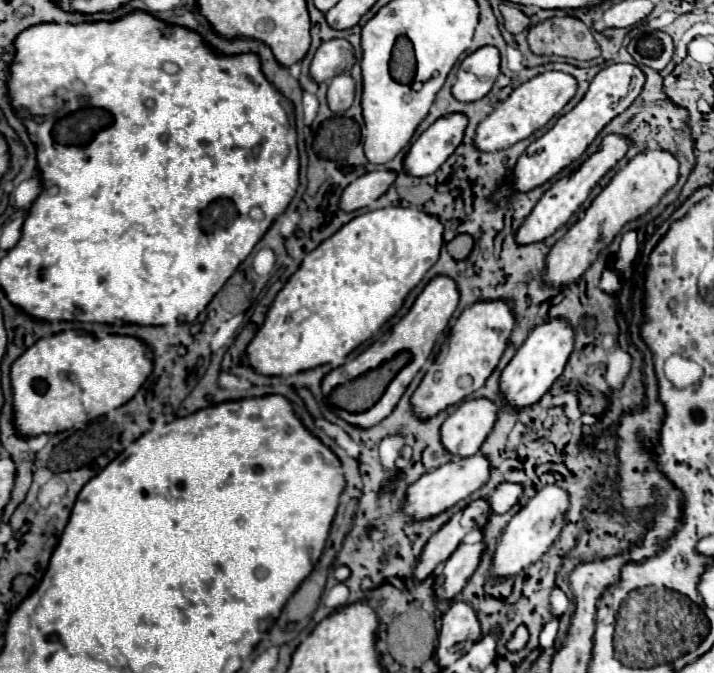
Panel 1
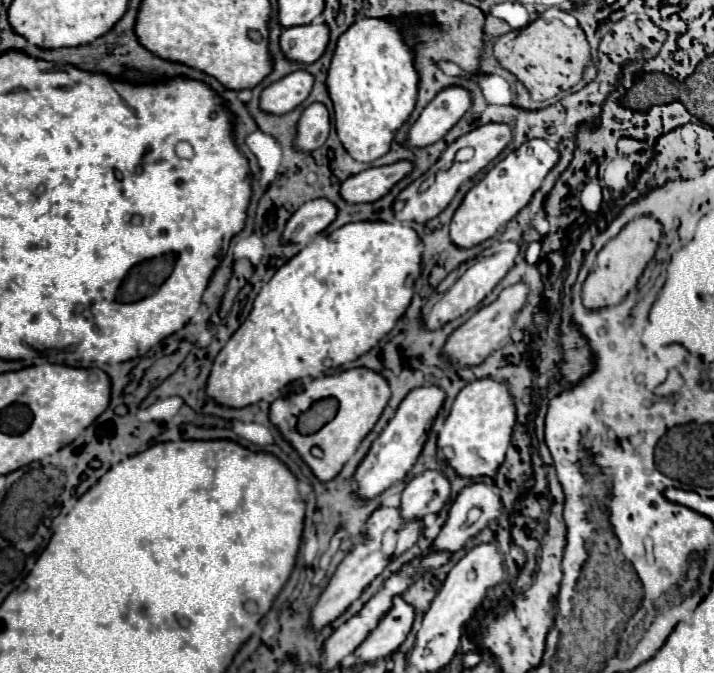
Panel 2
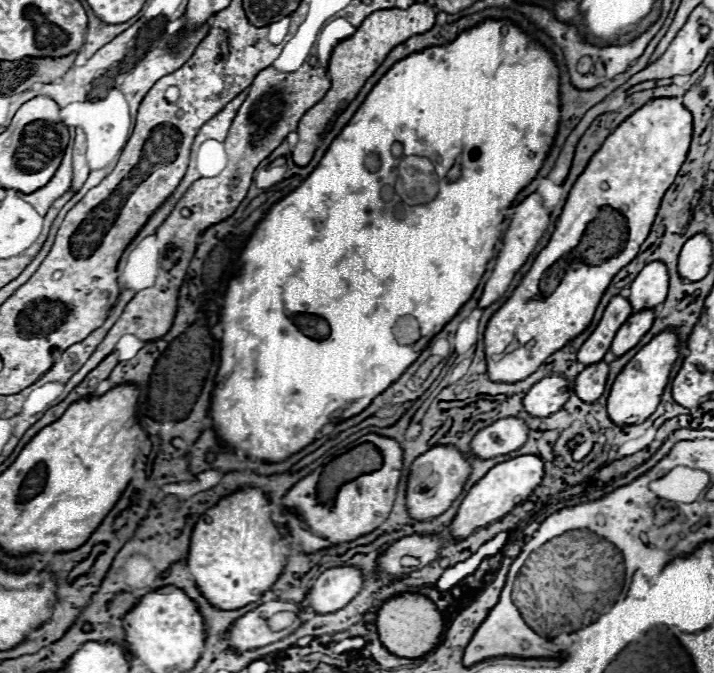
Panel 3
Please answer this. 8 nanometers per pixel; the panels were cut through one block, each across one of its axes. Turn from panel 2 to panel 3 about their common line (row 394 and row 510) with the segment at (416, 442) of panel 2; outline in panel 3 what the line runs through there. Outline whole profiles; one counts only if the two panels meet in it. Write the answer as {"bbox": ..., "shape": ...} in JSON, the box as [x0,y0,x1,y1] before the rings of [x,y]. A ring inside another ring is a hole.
{"bbox":[406,446,470,522],"shape":[[[434,446],[422,456],[418,456],[410,466],[408,488],[406,488],[406,508],[410,518],[422,522],[428,518],[436,518],[436,514],[448,510],[448,506],[462,492],[468,476],[470,476],[470,462],[456,448]]]}

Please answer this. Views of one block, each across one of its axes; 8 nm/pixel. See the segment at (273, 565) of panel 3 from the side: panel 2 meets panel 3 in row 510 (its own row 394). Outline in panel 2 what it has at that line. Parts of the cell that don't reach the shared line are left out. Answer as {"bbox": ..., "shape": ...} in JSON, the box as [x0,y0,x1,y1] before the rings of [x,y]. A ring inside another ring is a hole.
{"bbox":[206,222,420,408],"shape":[[[352,222],[352,224],[346,224],[346,226],[338,228],[330,236],[322,236],[322,234],[316,236],[288,264],[278,268],[274,272],[274,276],[270,278],[270,282],[266,282],[262,286],[262,290],[256,296],[252,312],[246,318],[246,322],[232,334],[232,338],[226,342],[226,346],[218,352],[218,356],[214,360],[214,366],[212,366],[212,372],[210,372],[210,378],[208,378],[208,384],[206,384],[206,394],[210,398],[214,398],[214,402],[220,404],[220,406],[244,408],[244,406],[256,404],[256,402],[264,400],[266,396],[282,390],[286,384],[290,384],[294,380],[300,380],[300,378],[306,378],[306,376],[316,378],[316,376],[320,376],[320,372],[326,372],[326,370],[332,370],[332,368],[340,368],[344,364],[354,362],[362,354],[366,354],[370,348],[374,348],[394,328],[394,324],[406,312],[406,308],[408,308],[408,304],[412,300],[414,280],[420,274],[420,252],[416,250],[418,242],[420,242],[418,234],[410,226],[404,226],[404,222]]]}

